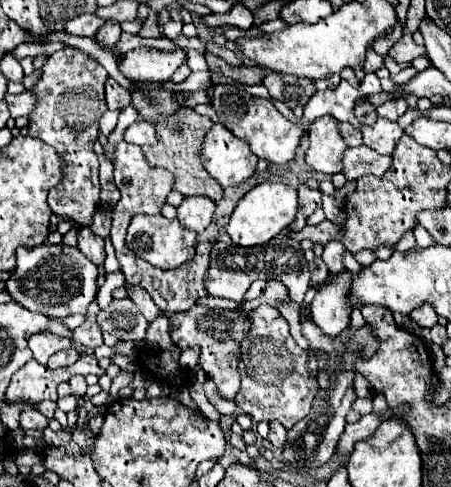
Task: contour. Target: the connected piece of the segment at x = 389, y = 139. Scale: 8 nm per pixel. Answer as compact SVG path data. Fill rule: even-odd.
M377 118L377 122L373 126L361 124L359 130L363 134L363 144L379 154L391 154L395 148L395 142L403 134L403 130L399 128L397 122L391 122L385 118Z

